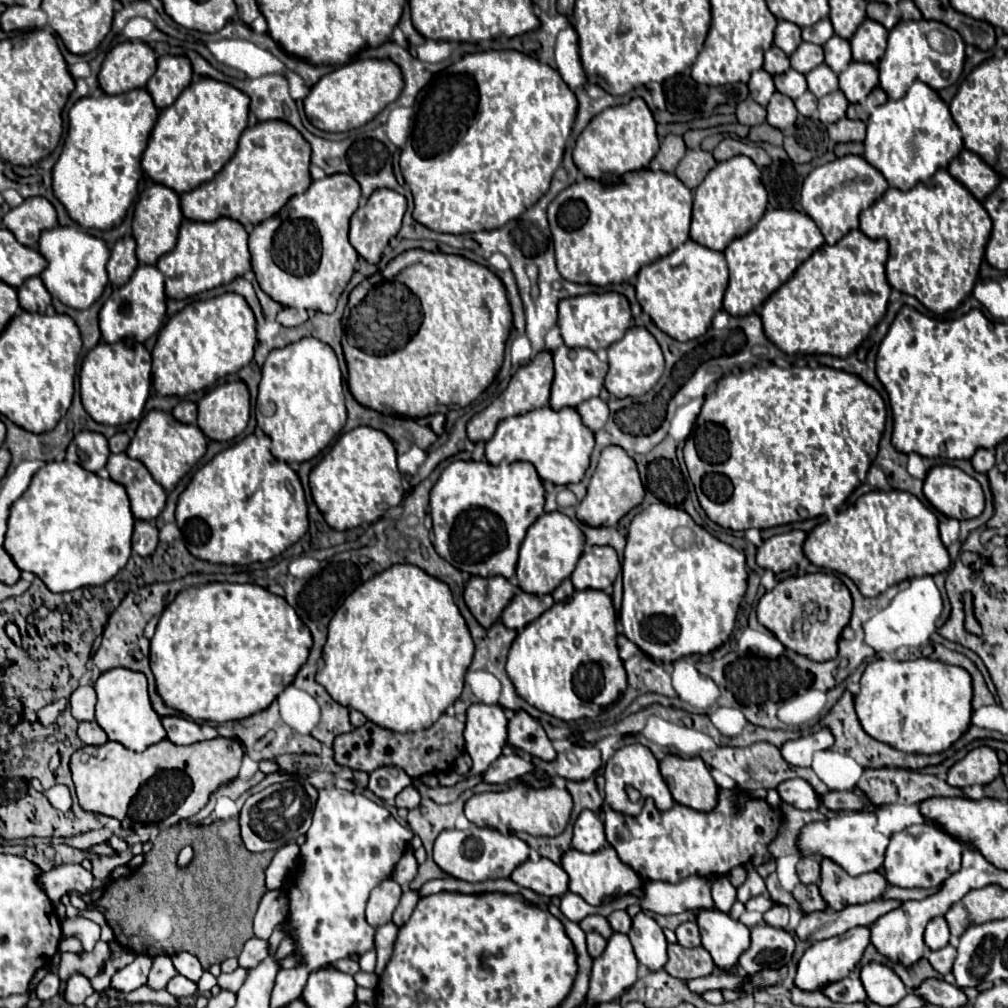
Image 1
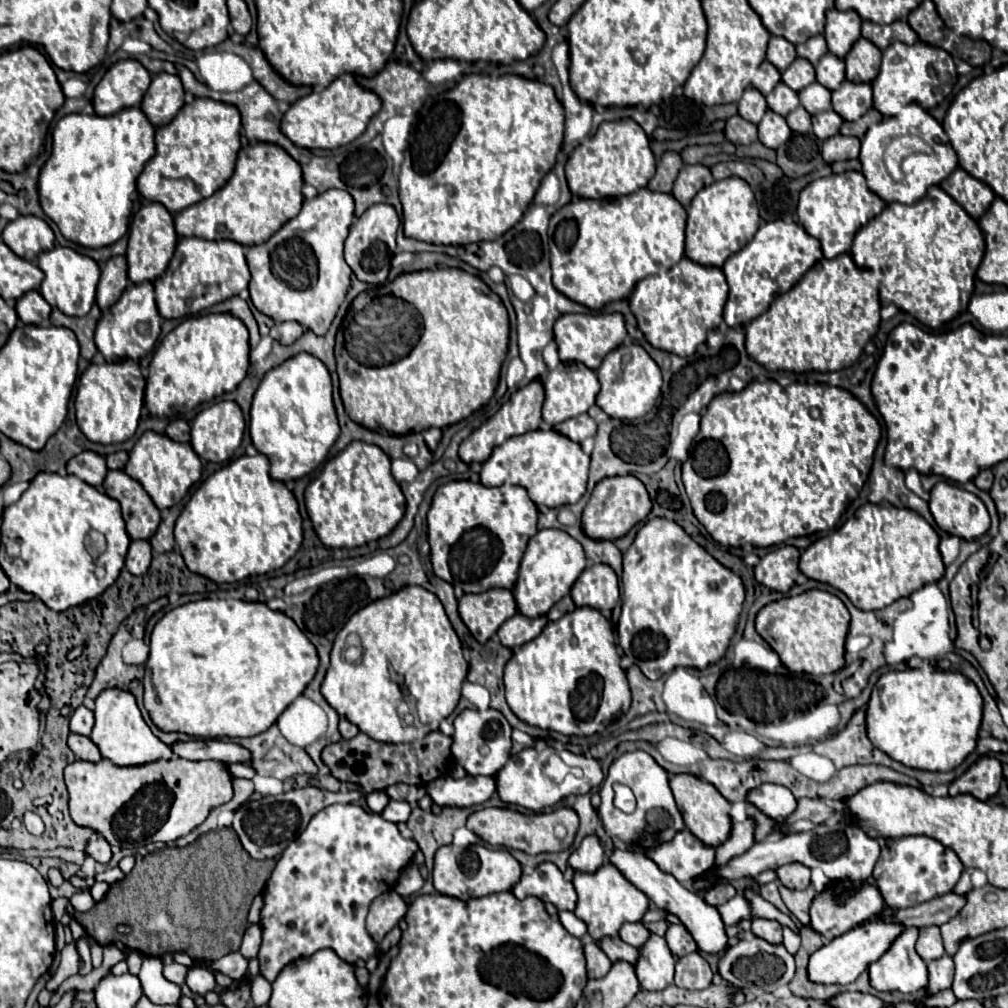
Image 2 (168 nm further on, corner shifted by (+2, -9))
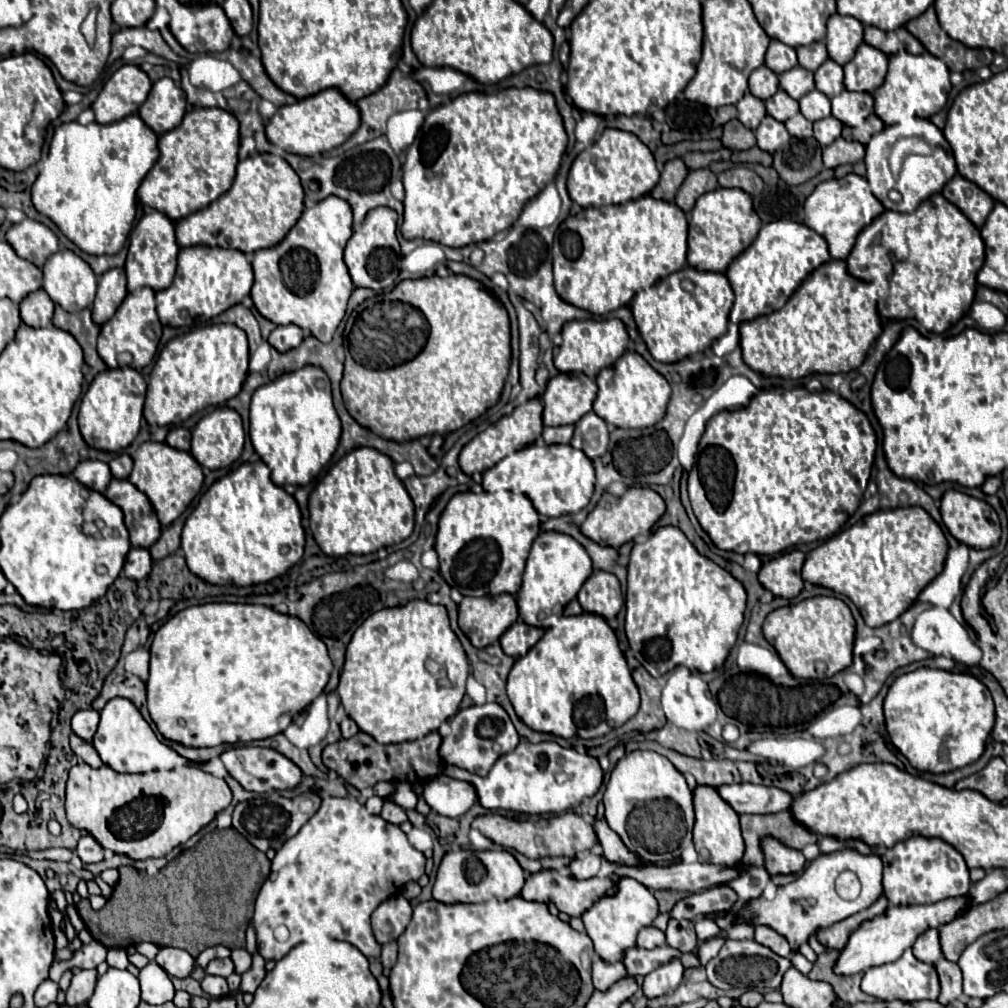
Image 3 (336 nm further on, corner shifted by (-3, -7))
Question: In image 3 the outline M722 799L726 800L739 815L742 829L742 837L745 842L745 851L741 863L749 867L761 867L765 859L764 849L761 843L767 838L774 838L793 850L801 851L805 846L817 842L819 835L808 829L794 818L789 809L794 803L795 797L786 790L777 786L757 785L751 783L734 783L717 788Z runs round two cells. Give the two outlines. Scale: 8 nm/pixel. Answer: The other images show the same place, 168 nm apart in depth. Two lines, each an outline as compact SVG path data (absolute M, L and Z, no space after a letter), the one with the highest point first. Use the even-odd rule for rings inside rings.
M734 783L717 790L738 815L775 814L788 810L795 800L790 792L770 785Z
M790 809L775 814L739 815L745 851L741 863L749 867L761 867L765 859L761 843L774 838L793 850L801 851L805 846L817 842L819 835L794 818Z

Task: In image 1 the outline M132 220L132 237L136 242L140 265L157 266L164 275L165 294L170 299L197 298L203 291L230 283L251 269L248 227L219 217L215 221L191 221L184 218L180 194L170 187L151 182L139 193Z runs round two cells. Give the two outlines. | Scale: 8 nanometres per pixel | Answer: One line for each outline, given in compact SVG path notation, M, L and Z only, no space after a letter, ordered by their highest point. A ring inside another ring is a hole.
M151 182L145 191L139 193L132 220L132 237L136 242L137 259L140 265L154 265L162 255L169 253L178 240L179 228L184 218L180 205L180 194L170 187Z
M219 217L208 222L183 218L175 247L156 263L159 272L164 275L166 296L174 300L197 298L203 291L244 276L251 269L248 232L248 227L229 217Z

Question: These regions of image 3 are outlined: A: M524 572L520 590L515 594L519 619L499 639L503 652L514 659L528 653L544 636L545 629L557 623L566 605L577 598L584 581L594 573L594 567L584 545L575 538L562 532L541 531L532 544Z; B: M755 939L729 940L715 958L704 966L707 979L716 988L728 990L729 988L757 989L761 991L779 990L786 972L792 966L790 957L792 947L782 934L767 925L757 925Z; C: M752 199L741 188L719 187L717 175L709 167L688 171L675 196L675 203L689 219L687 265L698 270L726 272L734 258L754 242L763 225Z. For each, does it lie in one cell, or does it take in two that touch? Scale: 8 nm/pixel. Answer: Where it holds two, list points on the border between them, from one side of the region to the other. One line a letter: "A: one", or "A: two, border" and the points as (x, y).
A: two, border (519, 619), (521, 618), (531, 625), (541, 626), (544, 629)
B: two, border (754, 939), (771, 949), (788, 958)
C: two, border (719, 187), (705, 191), (693, 203), (688, 216)

